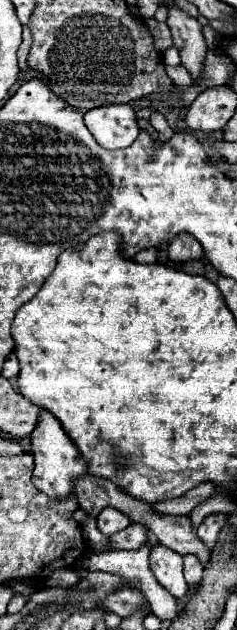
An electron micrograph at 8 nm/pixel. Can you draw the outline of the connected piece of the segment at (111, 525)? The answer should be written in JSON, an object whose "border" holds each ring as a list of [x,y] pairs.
{"border":[[[106,507],[96,517],[96,523],[98,523],[98,529],[110,537],[110,535],[126,529],[130,524],[130,519],[126,519],[126,515],[122,515],[122,511],[116,511],[113,507]]]}

